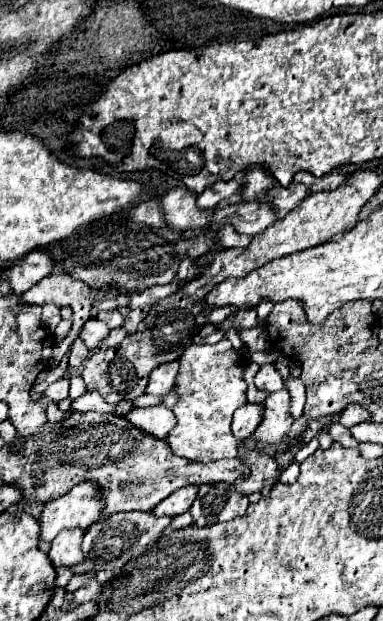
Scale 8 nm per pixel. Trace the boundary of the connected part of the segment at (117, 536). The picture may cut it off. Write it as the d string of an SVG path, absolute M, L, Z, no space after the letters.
M120 512L120 514L112 514L108 518L100 518L96 524L92 524L92 528L86 530L84 534L84 542L82 542L82 550L84 550L84 562L72 566L74 574L80 572L88 572L88 570L122 570L132 558L140 556L144 552L144 548L148 548L152 542L156 542L164 528L168 528L172 522L172 518L168 516L154 516L152 512Z

